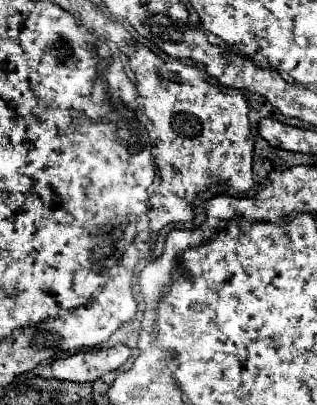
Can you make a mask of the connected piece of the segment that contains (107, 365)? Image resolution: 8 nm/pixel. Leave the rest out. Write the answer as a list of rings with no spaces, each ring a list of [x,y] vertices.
[[[113,345],[107,349],[79,351],[71,357],[57,359],[51,363],[53,377],[75,383],[93,383],[109,371],[117,371],[131,357],[127,345]]]

